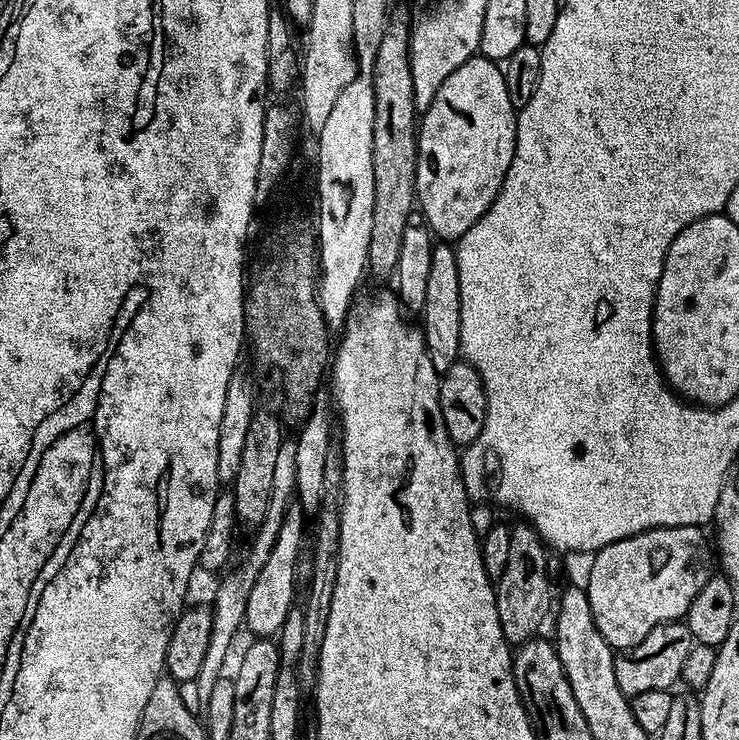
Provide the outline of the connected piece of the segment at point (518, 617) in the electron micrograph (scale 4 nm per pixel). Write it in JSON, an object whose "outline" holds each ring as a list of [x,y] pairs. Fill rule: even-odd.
{"outline":[[[519,521],[511,527],[509,557],[506,569],[495,583],[498,620],[503,637],[510,646],[519,646],[533,639],[539,632],[547,614],[552,610],[554,594],[550,590],[551,577],[546,567],[548,550],[539,534],[527,521]]]}

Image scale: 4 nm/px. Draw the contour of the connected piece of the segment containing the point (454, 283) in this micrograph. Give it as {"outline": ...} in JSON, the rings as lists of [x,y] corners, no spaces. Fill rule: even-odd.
{"outline":[[[438,242],[432,248],[432,263],[426,289],[426,302],[420,316],[424,345],[430,362],[437,373],[443,375],[459,359],[461,346],[461,292],[458,286],[458,266],[455,249],[446,242]]]}

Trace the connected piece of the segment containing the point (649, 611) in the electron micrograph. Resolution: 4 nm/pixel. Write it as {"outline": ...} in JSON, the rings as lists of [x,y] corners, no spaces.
{"outline":[[[699,527],[691,528],[651,528],[648,532],[643,532],[637,536],[631,536],[625,540],[614,542],[610,546],[601,548],[599,552],[591,557],[592,569],[588,572],[588,584],[586,591],[590,606],[592,607],[592,617],[606,642],[614,650],[632,648],[654,626],[659,624],[671,624],[687,617],[690,602],[706,586],[706,582],[714,575],[713,557],[708,557],[710,544],[704,541],[704,536]]]}

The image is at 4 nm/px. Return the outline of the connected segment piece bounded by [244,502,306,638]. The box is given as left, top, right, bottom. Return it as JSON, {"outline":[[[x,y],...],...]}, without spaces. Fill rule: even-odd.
{"outline":[[[299,503],[289,504],[282,518],[282,526],[278,530],[278,538],[274,538],[274,546],[266,557],[262,570],[258,570],[258,578],[254,578],[254,587],[250,590],[250,598],[246,598],[246,614],[244,628],[252,631],[256,638],[272,638],[279,633],[287,615],[297,603],[296,600],[296,567],[300,564],[300,551],[305,551],[304,519],[306,513]]]}

